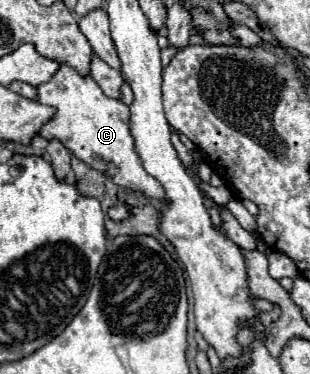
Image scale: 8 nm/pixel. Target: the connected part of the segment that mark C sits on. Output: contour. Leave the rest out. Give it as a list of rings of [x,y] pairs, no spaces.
[[[60,66],[58,72],[48,82],[40,84],[36,90],[38,90],[38,102],[52,106],[56,110],[56,114],[38,132],[42,138],[60,140],[74,156],[78,156],[94,170],[106,174],[116,186],[140,192],[148,200],[156,200],[160,204],[166,202],[164,188],[154,176],[150,176],[144,170],[142,160],[136,154],[134,138],[130,134],[128,104],[104,96],[100,86],[92,78],[82,78],[70,66]]]

